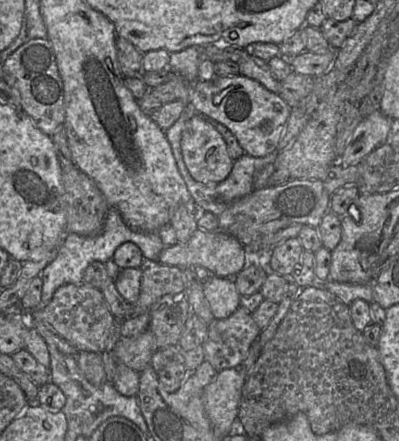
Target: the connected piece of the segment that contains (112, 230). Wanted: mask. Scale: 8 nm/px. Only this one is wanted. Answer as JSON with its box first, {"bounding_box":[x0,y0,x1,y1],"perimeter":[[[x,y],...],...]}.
{"bounding_box":[41,208,166,306],"perimeter":[[[110,208],[106,214],[104,226],[96,236],[82,236],[70,233],[57,252],[53,261],[46,265],[41,272],[43,280],[41,306],[47,305],[55,291],[66,284],[83,284],[83,275],[87,266],[93,261],[106,263],[112,259],[116,249],[125,242],[136,244],[145,259],[158,260],[160,252],[166,248],[159,232],[142,232],[129,228],[123,221],[120,213],[115,208]]]}

